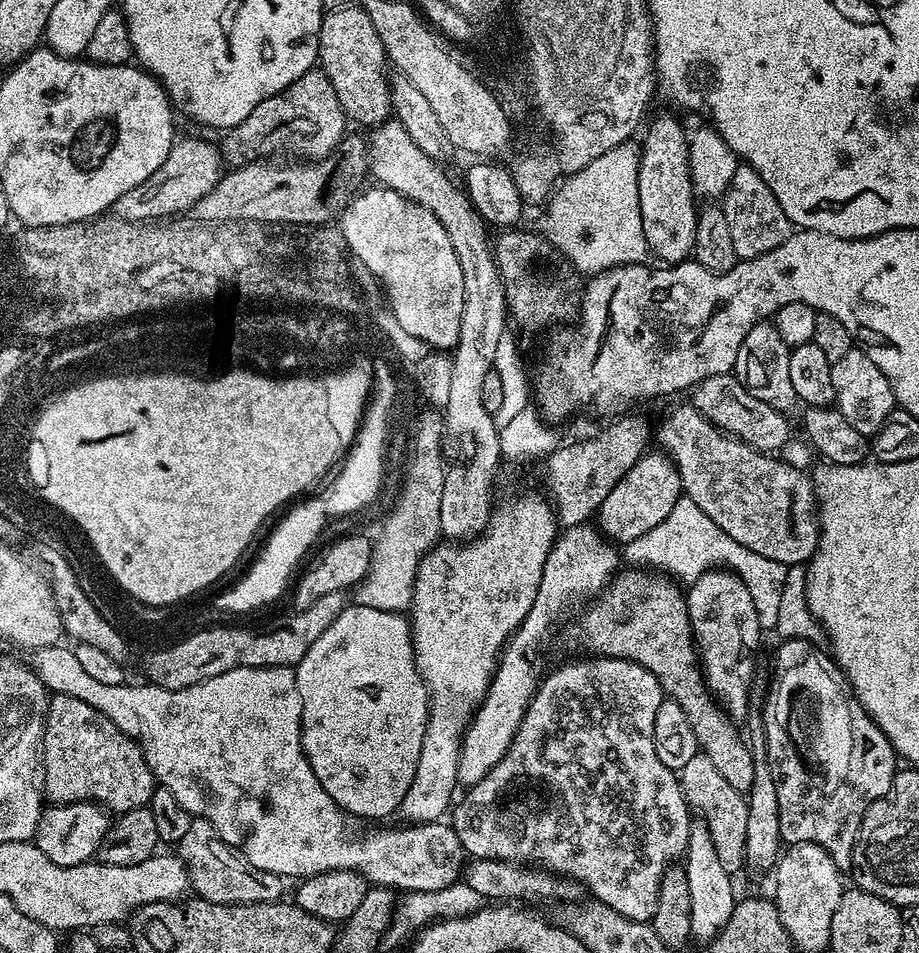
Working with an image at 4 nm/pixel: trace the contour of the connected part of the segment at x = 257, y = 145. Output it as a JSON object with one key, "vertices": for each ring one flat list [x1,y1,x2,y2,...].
{"vertices":[[313,66,302,78,290,82,286,90,270,94,238,126,223,133,222,160,228,166,243,166,265,158,299,158,304,162,329,159,345,139,346,117,330,78,318,66]]}

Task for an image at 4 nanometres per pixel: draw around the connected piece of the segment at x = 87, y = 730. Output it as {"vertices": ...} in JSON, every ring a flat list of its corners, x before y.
{"vertices":[[55,694,49,699,42,745,42,792,52,804,86,800,119,814,148,806,157,787,140,745,118,730,106,714,70,698,70,694]]}

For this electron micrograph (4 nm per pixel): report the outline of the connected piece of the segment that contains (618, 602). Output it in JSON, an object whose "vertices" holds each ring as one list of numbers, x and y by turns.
{"vertices":[[620,570,609,580,608,587,579,616,580,644,585,648,585,653,638,662,638,666,650,670,650,674,654,674,654,678,658,678,663,686,665,697,678,702,678,706,686,710,686,718,690,718,690,726,694,726,694,734,700,743,700,752,708,756,710,762,714,762,714,767,722,774,722,778,726,778,726,782,730,782,730,786,734,786,734,790,748,793,754,786,752,749,748,747,741,729,740,732,736,729,739,727,732,717,714,699,708,681,704,678,696,639,692,637,688,602,681,585,667,575,657,574,652,570]]}

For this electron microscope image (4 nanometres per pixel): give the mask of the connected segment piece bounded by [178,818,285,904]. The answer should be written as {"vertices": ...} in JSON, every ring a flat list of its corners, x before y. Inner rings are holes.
{"vertices":[[192,819,190,828,178,843,178,855,188,871,191,891,201,900,215,904,271,904,283,897,280,895,285,881,281,876,250,866,243,854,231,848,210,822]]}

